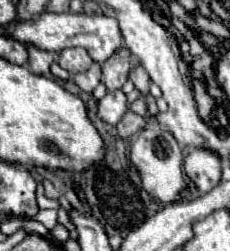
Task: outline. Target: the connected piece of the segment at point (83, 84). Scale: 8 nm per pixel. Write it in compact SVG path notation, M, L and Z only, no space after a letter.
M92 63L92 67L90 67L88 71L84 71L84 73L78 73L78 75L74 77L74 81L76 81L76 85L78 85L82 91L92 93L94 87L100 83L100 77L102 77L100 65L98 65L98 63Z

